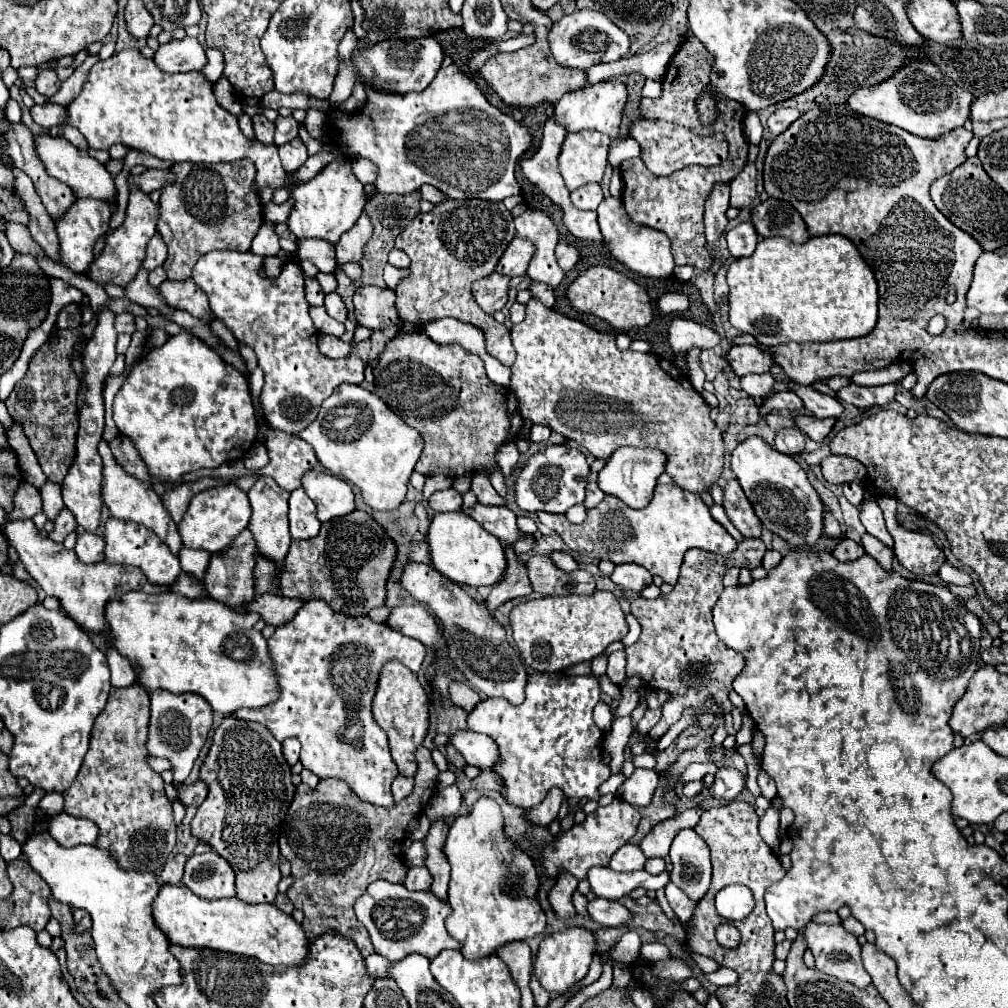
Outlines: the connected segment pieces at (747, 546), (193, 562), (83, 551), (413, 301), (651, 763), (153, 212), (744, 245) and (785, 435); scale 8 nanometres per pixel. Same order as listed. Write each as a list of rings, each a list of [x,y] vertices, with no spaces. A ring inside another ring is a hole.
[[[743,539],[737,549],[727,557],[709,553],[703,549],[689,549],[685,553],[679,581],[669,595],[661,595],[653,601],[635,599],[631,601],[631,613],[641,625],[639,641],[625,649],[627,655],[627,677],[641,677],[647,689],[665,689],[671,697],[665,701],[659,723],[649,731],[651,737],[659,739],[667,729],[683,717],[685,709],[697,711],[697,727],[709,729],[717,717],[731,713],[729,691],[733,689],[733,679],[741,673],[745,659],[741,653],[727,647],[715,633],[711,621],[711,609],[723,591],[723,575],[727,567],[757,567],[765,555],[767,547],[761,539]],[[713,699],[719,705],[717,713],[705,711],[705,703]]]
[[[185,547],[185,549],[181,549],[181,553],[179,553],[181,569],[183,569],[185,573],[195,575],[197,579],[203,579],[203,573],[205,573],[205,569],[207,569],[209,557],[211,557],[211,553],[205,553],[205,551],[201,551],[201,549],[189,549],[189,547]]]
[[[83,533],[77,537],[77,543],[75,543],[75,553],[77,553],[77,559],[81,563],[101,563],[103,561],[103,547],[105,547],[105,541],[99,537],[99,535],[93,535],[93,533]]]
[[[445,199],[437,203],[433,211],[413,217],[395,239],[395,247],[411,257],[411,275],[397,285],[395,307],[399,319],[419,326],[444,317],[473,323],[485,331],[487,351],[503,365],[513,365],[515,349],[511,345],[509,329],[475,305],[471,295],[473,281],[495,271],[497,261],[513,237],[513,215],[503,203],[495,201]]]
[[[643,753],[633,757],[632,760],[636,768],[645,768],[653,770],[656,766],[655,758],[652,754]]]
[[[131,189],[127,217],[125,217],[123,225],[117,227],[115,231],[107,233],[109,237],[105,237],[105,247],[103,247],[101,255],[93,259],[93,265],[89,265],[85,275],[99,285],[115,283],[119,287],[125,287],[129,281],[133,281],[133,277],[141,269],[141,261],[145,259],[145,247],[147,247],[149,239],[157,233],[157,219],[159,219],[159,207],[149,199],[149,195],[139,193],[137,189]]]
[[[741,223],[731,231],[727,231],[727,245],[735,259],[753,255],[757,241],[759,241],[759,235],[751,223]]]
[[[781,429],[777,435],[777,447],[781,453],[787,453],[787,455],[797,455],[805,449],[805,437],[799,429]]]

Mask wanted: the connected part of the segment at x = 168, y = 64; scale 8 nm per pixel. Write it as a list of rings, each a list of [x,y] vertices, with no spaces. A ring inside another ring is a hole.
[[[185,37],[181,41],[173,39],[155,51],[155,65],[169,73],[185,73],[193,69],[203,69],[207,65],[205,47],[193,39]]]

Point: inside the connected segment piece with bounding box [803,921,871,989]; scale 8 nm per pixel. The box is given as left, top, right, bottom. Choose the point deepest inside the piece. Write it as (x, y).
(837, 953)

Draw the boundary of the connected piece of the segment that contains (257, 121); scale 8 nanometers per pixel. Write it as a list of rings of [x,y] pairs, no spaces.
[[[253,115],[253,129],[255,129],[255,137],[265,143],[265,145],[271,145],[273,143],[273,131],[275,131],[275,125],[265,117],[265,115]]]

